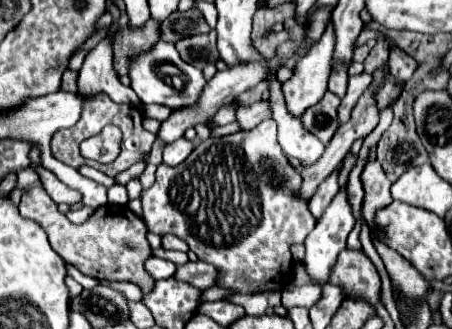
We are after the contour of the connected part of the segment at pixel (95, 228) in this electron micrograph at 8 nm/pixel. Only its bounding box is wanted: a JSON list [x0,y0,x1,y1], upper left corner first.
[20,185,154,293]

